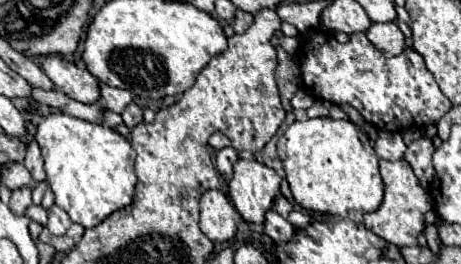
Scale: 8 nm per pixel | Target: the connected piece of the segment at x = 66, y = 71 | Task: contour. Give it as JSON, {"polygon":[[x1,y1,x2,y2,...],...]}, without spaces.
{"polygon":[[46,56,42,60,42,70,56,88,66,92,70,98,82,104,94,104,100,100,100,84,86,68,78,68,62,56]]}

